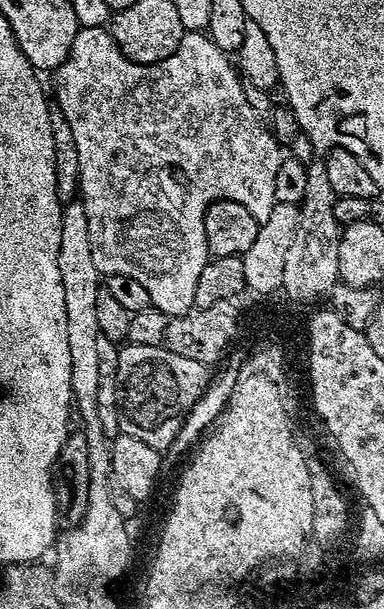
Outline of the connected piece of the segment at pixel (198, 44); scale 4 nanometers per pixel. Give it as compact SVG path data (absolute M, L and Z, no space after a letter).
M80 27L74 37L74 45L70 45L70 53L66 57L66 61L62 61L62 65L56 68L54 78L56 78L56 99L54 95L55 104L58 109L63 112L68 124L70 125L70 133L74 133L74 142L78 144L78 165L80 166L80 186L78 188L79 198L82 200L84 208L86 209L86 217L90 225L90 253L94 253L94 265L100 270L101 276L107 277L109 275L121 275L122 277L134 277L134 281L140 282L146 293L150 293L150 301L152 306L159 309L162 313L166 313L170 317L177 315L185 315L187 311L193 310L194 307L194 289L198 289L198 277L202 277L202 269L208 264L210 258L208 254L208 242L206 241L206 225L204 218L208 213L208 206L211 203L216 203L220 199L229 199L230 201L238 201L238 205L246 205L246 209L256 211L254 215L267 215L270 217L271 211L274 210L276 198L274 197L274 180L278 174L278 165L282 165L282 161L286 158L285 152L282 150L281 143L273 137L269 124L261 120L254 111L253 106L246 99L244 92L245 84L242 82L242 76L232 63L229 56L222 50L218 49L218 45L214 45L214 41L209 39L204 33L188 33L185 34L184 39L180 42L180 48L170 57L166 57L157 63L135 63L134 60L128 59L122 53L122 49L112 39L111 30L104 27Z

